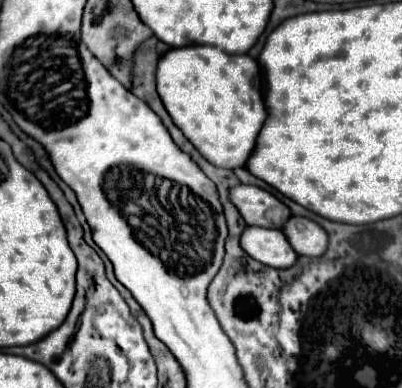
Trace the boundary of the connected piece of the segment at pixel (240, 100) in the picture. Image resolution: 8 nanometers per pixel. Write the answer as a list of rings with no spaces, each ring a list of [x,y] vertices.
[[[191,45],[167,51],[159,61],[157,91],[165,109],[175,117],[175,125],[183,129],[183,135],[197,147],[197,151],[217,167],[235,169],[245,167],[255,149],[257,135],[267,119],[267,107],[263,101],[263,77],[259,63],[249,55],[229,55],[217,47]]]

